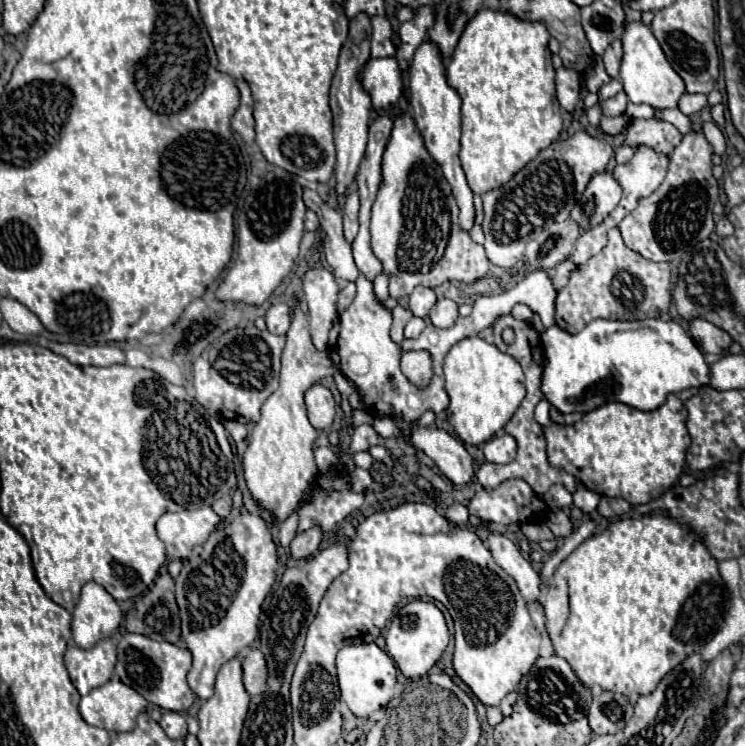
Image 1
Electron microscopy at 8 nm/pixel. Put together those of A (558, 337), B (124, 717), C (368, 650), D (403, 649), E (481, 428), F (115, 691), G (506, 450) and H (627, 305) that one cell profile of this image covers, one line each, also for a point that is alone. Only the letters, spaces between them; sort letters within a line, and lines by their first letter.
A
B F
C
D
E
G
H

